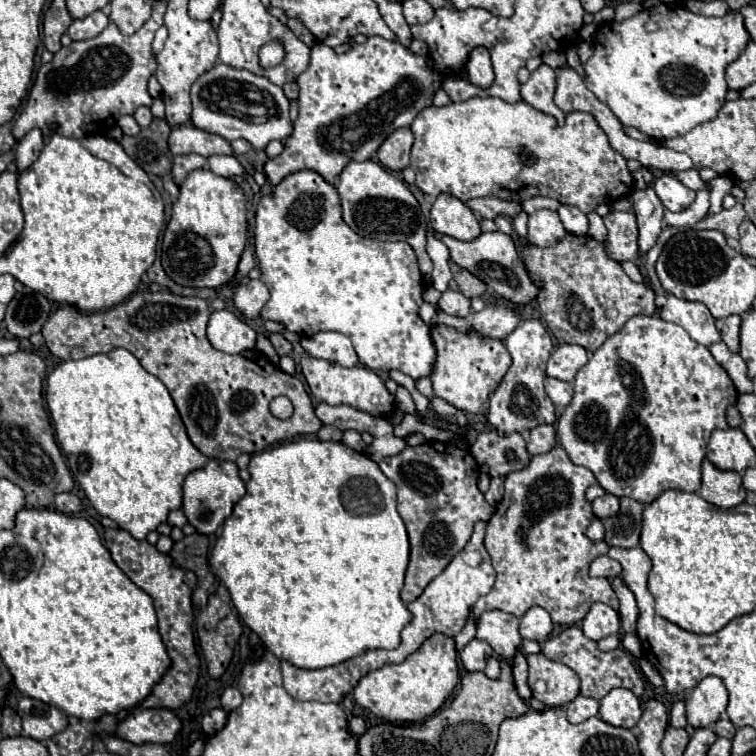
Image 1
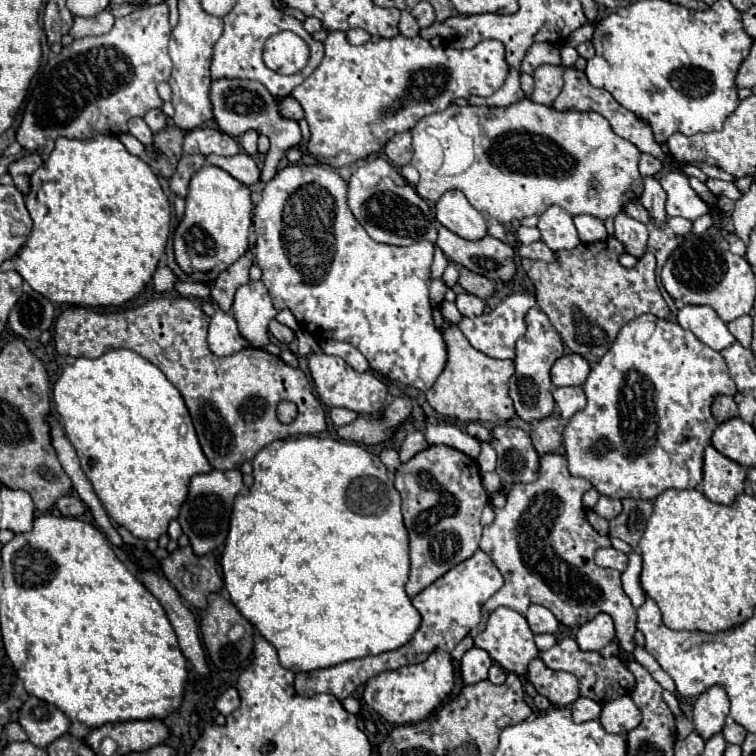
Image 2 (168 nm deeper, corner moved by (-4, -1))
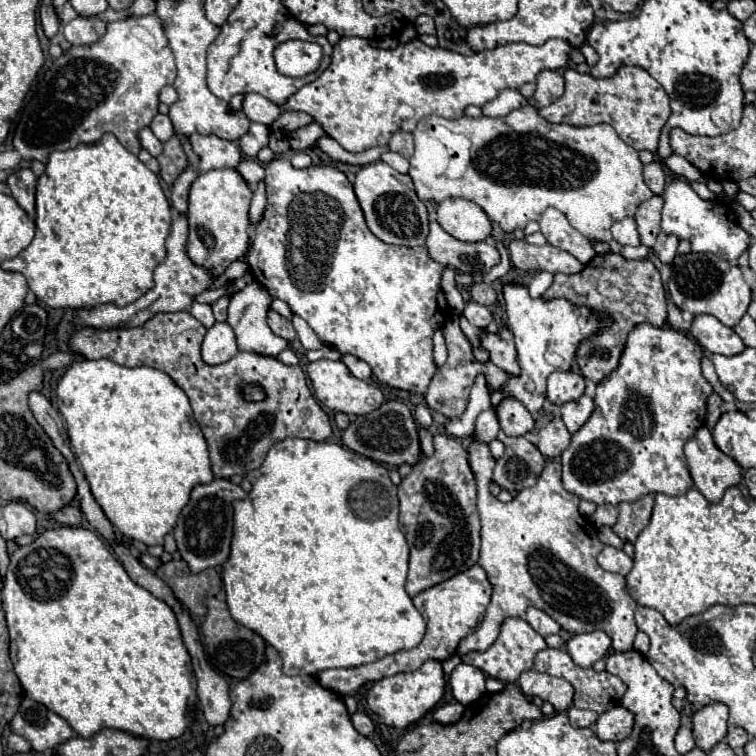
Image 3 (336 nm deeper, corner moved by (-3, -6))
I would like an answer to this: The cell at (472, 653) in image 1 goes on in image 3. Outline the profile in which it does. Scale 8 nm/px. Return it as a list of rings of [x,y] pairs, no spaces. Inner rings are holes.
[[[460,663],[458,667],[454,667],[448,685],[452,689],[452,695],[458,703],[462,705],[470,705],[476,699],[480,699],[480,695],[486,693],[486,677],[480,669],[472,667],[472,665],[464,665]]]

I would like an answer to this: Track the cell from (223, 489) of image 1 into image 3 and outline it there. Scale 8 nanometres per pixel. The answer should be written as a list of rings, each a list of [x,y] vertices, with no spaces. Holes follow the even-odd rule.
[[[214,479],[212,483],[196,485],[192,489],[190,503],[184,507],[174,527],[178,551],[192,573],[198,573],[208,567],[218,567],[228,559],[232,539],[232,503],[244,497],[246,493],[242,491],[242,487],[230,483],[228,479]]]

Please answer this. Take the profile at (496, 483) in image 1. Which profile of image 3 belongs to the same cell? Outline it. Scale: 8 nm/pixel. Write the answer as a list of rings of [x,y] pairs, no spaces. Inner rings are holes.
[[[474,565],[468,571],[462,571],[454,577],[450,577],[448,581],[438,583],[438,585],[418,593],[414,597],[414,607],[422,613],[422,617],[426,621],[426,633],[424,633],[424,639],[420,641],[420,645],[416,645],[414,649],[402,649],[394,655],[386,655],[368,665],[360,665],[360,667],[352,667],[352,669],[326,669],[326,671],[318,673],[318,683],[340,695],[348,695],[348,693],[354,693],[358,687],[362,687],[368,681],[380,681],[384,677],[392,677],[402,671],[416,671],[428,659],[434,659],[434,661],[450,659],[456,653],[460,639],[470,635],[476,629],[476,625],[480,623],[480,619],[484,617],[484,611],[490,603],[490,595],[492,595],[492,585],[488,583],[488,577],[484,575],[484,569],[480,565]]]

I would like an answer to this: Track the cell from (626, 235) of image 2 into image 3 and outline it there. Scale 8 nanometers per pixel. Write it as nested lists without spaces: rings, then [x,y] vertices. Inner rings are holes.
[[[624,217],[612,225],[612,237],[622,245],[640,245],[636,221],[632,217]]]

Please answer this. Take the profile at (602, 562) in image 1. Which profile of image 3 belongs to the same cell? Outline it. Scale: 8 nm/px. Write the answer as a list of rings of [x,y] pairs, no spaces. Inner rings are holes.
[[[606,545],[602,549],[602,553],[598,555],[598,563],[602,569],[612,571],[612,573],[620,573],[620,575],[626,575],[632,569],[632,559],[622,549],[616,549],[610,545]]]

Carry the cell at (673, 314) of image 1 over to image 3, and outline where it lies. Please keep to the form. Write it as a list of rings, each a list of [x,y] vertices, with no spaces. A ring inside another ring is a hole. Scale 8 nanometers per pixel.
[[[700,315],[694,317],[692,337],[710,353],[720,355],[738,355],[746,349],[744,341],[734,333],[734,329],[724,327],[716,317],[712,315]]]

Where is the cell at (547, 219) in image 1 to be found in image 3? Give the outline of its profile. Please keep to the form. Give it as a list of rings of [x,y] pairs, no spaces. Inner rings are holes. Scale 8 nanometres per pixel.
[[[546,209],[542,213],[540,229],[550,245],[576,255],[582,263],[590,263],[596,257],[592,241],[580,235],[558,209]]]

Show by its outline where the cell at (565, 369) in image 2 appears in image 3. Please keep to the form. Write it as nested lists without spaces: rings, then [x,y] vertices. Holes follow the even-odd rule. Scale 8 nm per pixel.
[[[554,371],[548,377],[546,399],[554,405],[576,401],[584,395],[584,377],[576,371]]]

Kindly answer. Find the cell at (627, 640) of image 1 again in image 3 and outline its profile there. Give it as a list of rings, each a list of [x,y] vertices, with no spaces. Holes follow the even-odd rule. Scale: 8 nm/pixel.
[[[472,441],[468,449],[468,461],[478,483],[478,515],[482,523],[482,531],[480,531],[482,547],[480,547],[478,565],[486,571],[488,581],[492,583],[492,599],[478,629],[474,629],[466,639],[460,641],[458,655],[466,655],[472,651],[474,653],[486,651],[496,641],[504,619],[524,617],[528,607],[542,609],[568,633],[604,631],[612,639],[614,651],[630,651],[634,637],[638,633],[638,627],[634,621],[634,611],[638,603],[628,595],[626,579],[622,575],[610,573],[596,563],[596,557],[604,549],[604,543],[600,543],[596,529],[578,513],[580,499],[562,487],[562,481],[560,481],[562,465],[558,461],[546,463],[534,487],[520,491],[510,503],[502,503],[488,489],[492,483],[492,467],[496,463],[488,443]]]

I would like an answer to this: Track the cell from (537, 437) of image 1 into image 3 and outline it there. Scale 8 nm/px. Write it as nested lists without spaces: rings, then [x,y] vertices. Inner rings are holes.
[[[562,419],[550,421],[544,429],[538,431],[538,449],[544,457],[558,457],[570,445],[570,431],[566,429]]]

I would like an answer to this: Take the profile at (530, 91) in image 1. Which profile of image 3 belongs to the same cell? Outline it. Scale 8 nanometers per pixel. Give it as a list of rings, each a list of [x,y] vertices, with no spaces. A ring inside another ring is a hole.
[[[544,69],[536,79],[536,93],[530,99],[530,105],[534,105],[536,109],[548,107],[562,93],[564,93],[564,77],[562,77],[562,73],[552,71],[552,69]]]

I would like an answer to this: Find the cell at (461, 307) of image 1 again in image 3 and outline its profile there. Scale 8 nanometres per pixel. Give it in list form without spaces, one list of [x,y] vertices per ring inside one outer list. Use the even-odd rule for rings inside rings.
[[[470,301],[470,303],[466,305],[466,309],[464,309],[464,317],[466,317],[472,325],[482,327],[482,329],[492,321],[492,313],[490,313],[490,309],[484,307],[484,305],[480,305],[480,303],[476,303],[476,301]]]

